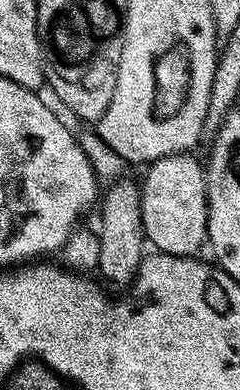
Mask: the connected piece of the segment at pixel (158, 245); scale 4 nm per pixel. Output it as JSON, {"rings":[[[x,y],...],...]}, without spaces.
{"rings":[[[193,154],[165,155],[148,163],[145,179],[140,179],[143,228],[154,251],[192,258],[200,255],[209,237],[209,191],[207,170]]]}

